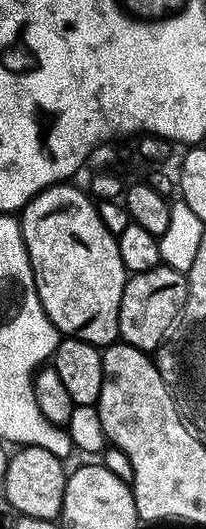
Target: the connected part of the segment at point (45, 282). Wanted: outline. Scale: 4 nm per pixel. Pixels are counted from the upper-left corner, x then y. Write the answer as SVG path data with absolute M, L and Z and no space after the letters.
M89 203L50 215L30 205L23 212L23 230L31 241L41 300L58 331L93 347L114 346L121 339L121 306L131 275L125 270L118 236L109 232L100 213Z

